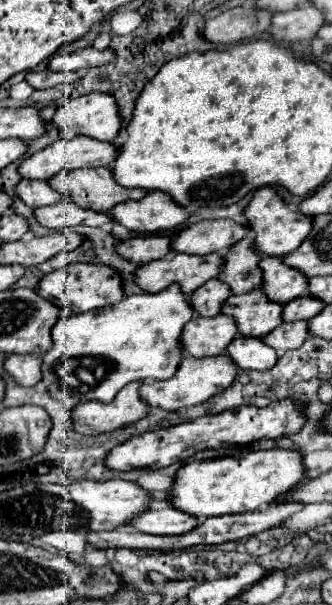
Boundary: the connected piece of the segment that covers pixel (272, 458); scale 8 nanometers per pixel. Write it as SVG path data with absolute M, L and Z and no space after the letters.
M248 450L244 456L224 456L184 464L174 478L168 498L176 510L182 510L194 518L224 516L258 510L260 506L274 502L276 496L288 492L302 480L304 466L302 456L296 450Z

